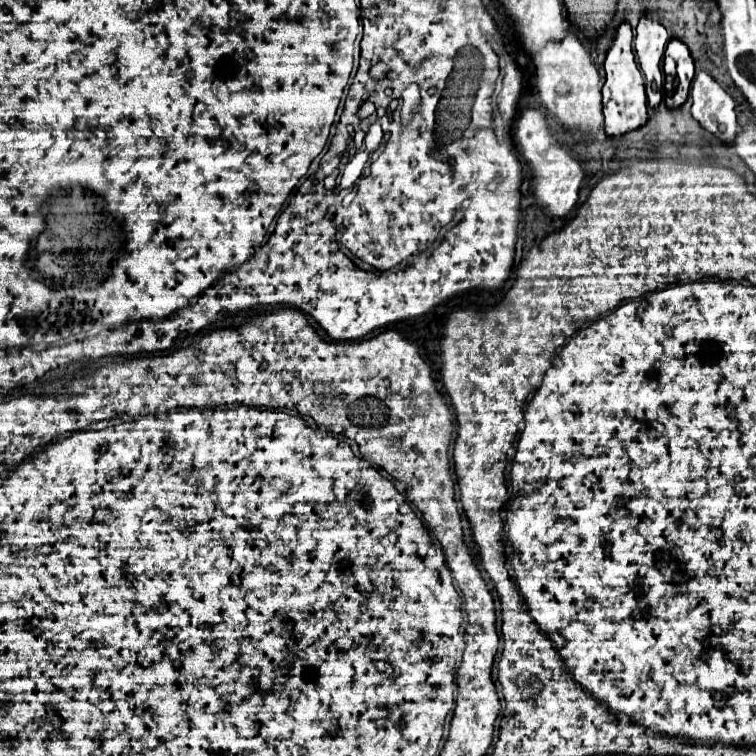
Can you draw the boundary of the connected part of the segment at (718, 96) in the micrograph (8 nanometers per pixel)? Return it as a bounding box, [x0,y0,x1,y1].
[690,70,738,144]

